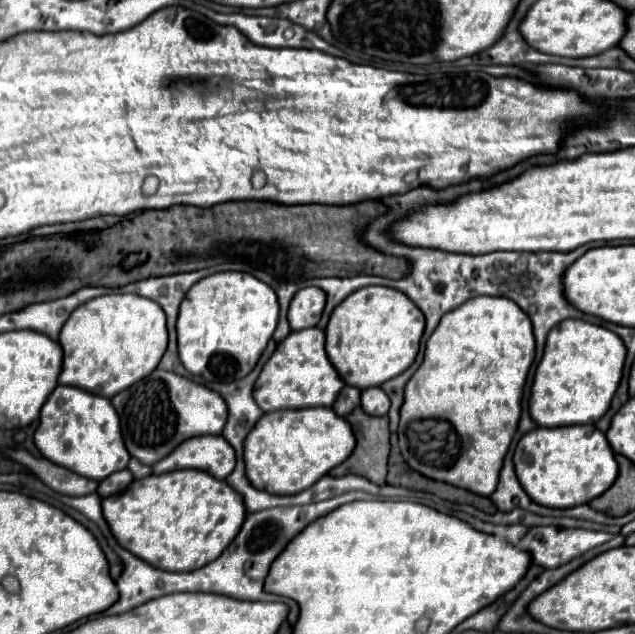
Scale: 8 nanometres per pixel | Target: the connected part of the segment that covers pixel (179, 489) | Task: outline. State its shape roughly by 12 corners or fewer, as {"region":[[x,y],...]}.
{"region":[[199,469],[103,499],[117,543],[165,571],[215,561],[243,497]]}

